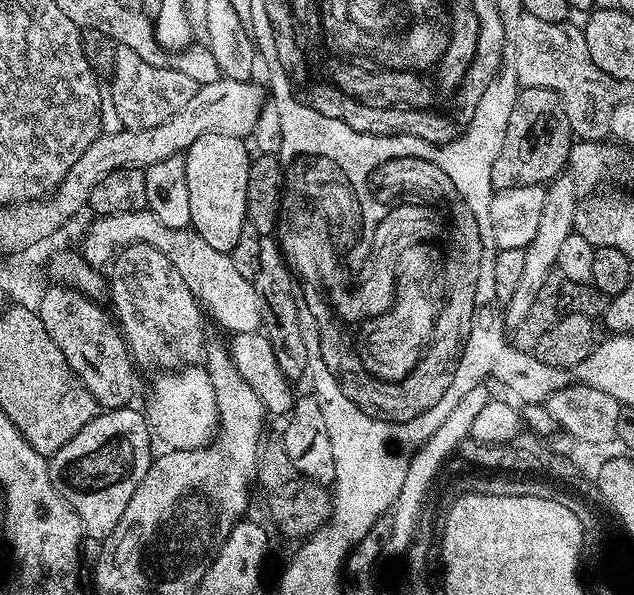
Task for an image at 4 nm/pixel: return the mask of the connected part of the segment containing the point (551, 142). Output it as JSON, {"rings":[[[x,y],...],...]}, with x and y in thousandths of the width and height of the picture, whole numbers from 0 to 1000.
{"rings":[[[822,148],[815,156],[812,178],[806,185],[806,198],[800,205],[800,225],[787,252],[787,266],[781,266],[781,279],[774,279],[774,306],[779,318],[817,316],[839,309],[864,311],[866,304],[893,287],[897,254],[905,240],[907,230],[904,220],[897,217],[897,200],[885,171],[885,161],[861,148]]]}

